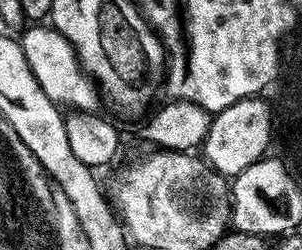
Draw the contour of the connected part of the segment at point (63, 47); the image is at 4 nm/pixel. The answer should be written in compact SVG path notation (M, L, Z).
M49 26L31 27L21 32L20 42L24 57L28 61L28 69L32 69L36 81L40 81L40 89L44 89L44 93L48 93L48 97L53 103L58 104L59 108L69 109L71 112L97 112L100 92L94 80L82 70L74 46L59 31Z

